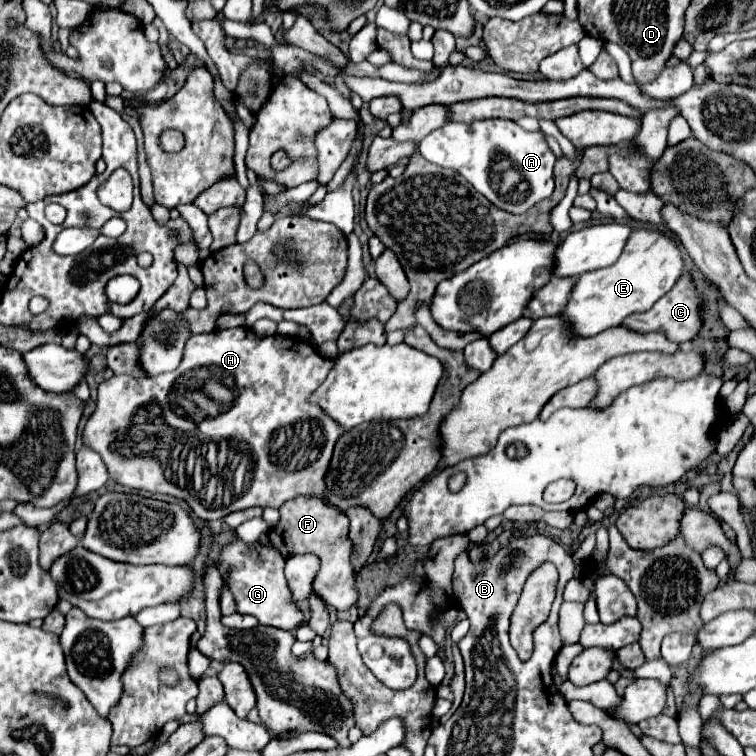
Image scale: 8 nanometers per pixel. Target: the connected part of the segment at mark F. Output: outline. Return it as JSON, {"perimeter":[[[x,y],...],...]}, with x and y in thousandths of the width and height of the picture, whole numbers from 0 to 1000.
{"perimeter":[[[393,657],[372,668],[369,673],[372,689],[366,697],[356,700],[356,713],[374,737],[385,737],[393,731],[417,731],[425,737],[422,761],[414,769],[414,779],[433,795],[434,804],[446,808],[462,808],[475,798],[472,779],[472,758],[464,745],[464,734],[470,731],[470,718],[459,710],[462,687],[451,681],[448,673],[430,668],[425,660]]]}

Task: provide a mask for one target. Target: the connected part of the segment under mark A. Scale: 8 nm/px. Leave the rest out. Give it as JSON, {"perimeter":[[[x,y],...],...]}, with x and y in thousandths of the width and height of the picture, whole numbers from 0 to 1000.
{"perimeter":[[[636,157],[628,163],[591,163],[570,173],[554,189],[557,205],[581,218],[610,229],[652,271],[673,282],[694,282],[710,266],[724,263],[734,249],[731,224],[735,206],[724,194],[718,176],[700,176],[681,160]]]}

